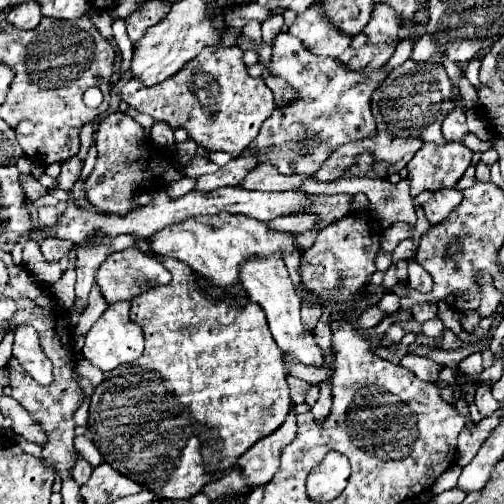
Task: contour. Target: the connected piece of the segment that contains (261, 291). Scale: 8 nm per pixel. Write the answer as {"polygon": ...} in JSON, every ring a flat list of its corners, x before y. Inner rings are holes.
{"polygon":[[280,254,254,256,250,260,244,260,244,264,240,264,240,284,248,292,250,300,254,300,258,306,262,306,262,310,268,318,268,324,270,324,270,332,284,354,290,354,290,356,298,358,300,362,314,362,314,364,324,362,322,350,316,346,314,336,304,334,304,326,300,320,302,302,294,290,294,284,290,280,290,274,288,274,286,264]]}

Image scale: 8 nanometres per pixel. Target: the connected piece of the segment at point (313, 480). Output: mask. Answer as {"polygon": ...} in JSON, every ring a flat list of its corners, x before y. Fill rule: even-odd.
{"polygon":[[328,452,324,460,310,472,306,480,306,494,312,500,328,502,338,498,350,478,350,462,340,452]]}

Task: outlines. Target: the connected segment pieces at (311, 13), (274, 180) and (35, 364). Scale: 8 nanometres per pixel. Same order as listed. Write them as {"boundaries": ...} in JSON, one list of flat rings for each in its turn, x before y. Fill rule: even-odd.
{"boundaries":[[[312,4,306,12,298,14,290,26,290,34,296,36,312,54,330,58,340,56,352,40,350,36,340,36,340,32,328,28,328,22,320,16,320,4]],[[260,164,244,180,240,180,240,188,244,190,264,190,264,192,278,192,278,190,296,190,306,176,282,176,276,166]],[[18,326,14,338,14,356,22,364,22,368,38,382,51,384,52,362,42,352,38,342,38,332,32,326]]]}

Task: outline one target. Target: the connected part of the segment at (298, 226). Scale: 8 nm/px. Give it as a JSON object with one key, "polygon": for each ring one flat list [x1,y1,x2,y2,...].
{"polygon":[[303,213,280,216,267,222,267,225,272,230,300,234,312,230,316,222,318,218,314,214]]}

